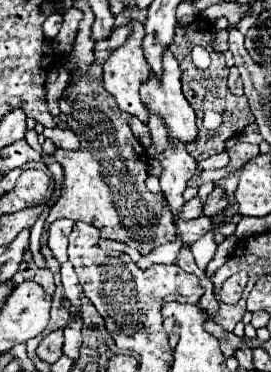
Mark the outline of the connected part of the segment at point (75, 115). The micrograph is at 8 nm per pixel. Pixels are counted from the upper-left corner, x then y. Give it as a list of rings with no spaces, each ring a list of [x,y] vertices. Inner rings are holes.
[[[127,24],[127,26],[115,28],[107,40],[95,42],[93,64],[89,66],[87,72],[79,72],[79,70],[71,72],[73,76],[69,80],[69,86],[65,88],[65,92],[59,100],[61,112],[67,116],[67,128],[79,136],[79,148],[77,150],[63,150],[63,148],[55,150],[55,160],[63,166],[65,180],[63,180],[63,190],[61,190],[59,200],[55,202],[55,206],[51,208],[51,212],[45,220],[45,230],[43,230],[41,242],[47,240],[47,228],[57,218],[73,218],[75,222],[81,220],[81,222],[93,224],[95,228],[99,228],[101,238],[121,240],[121,242],[129,244],[131,248],[137,248],[141,254],[151,252],[159,244],[175,240],[177,228],[173,224],[171,210],[165,206],[165,196],[163,194],[151,194],[145,188],[147,154],[145,154],[145,148],[137,142],[137,138],[133,136],[133,132],[129,128],[129,120],[133,116],[127,112],[121,112],[115,104],[115,98],[103,88],[103,70],[101,70],[103,62],[107,60],[107,56],[113,48],[121,46],[127,40],[129,34],[131,34],[131,26]]]

